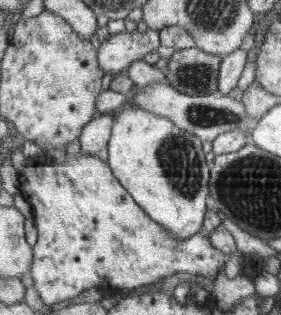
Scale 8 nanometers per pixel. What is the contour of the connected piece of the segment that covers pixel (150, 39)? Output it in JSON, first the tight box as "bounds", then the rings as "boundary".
{"bounds":[99,28,163,74],"boundary":[[[151,28],[144,33],[124,31],[111,35],[99,48],[100,67],[104,73],[113,74],[126,73],[132,62],[143,61],[144,56],[163,50],[160,31]]]}

